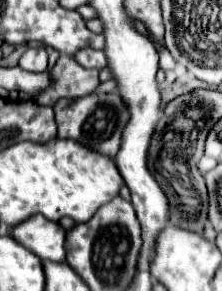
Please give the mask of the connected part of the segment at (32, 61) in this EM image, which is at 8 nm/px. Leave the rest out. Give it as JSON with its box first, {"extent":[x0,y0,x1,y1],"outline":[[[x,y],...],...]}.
{"extent":[19,46,47,72],"outline":[[[43,46],[41,48],[29,48],[21,56],[19,66],[23,70],[29,70],[29,72],[47,72],[47,50]]]}

